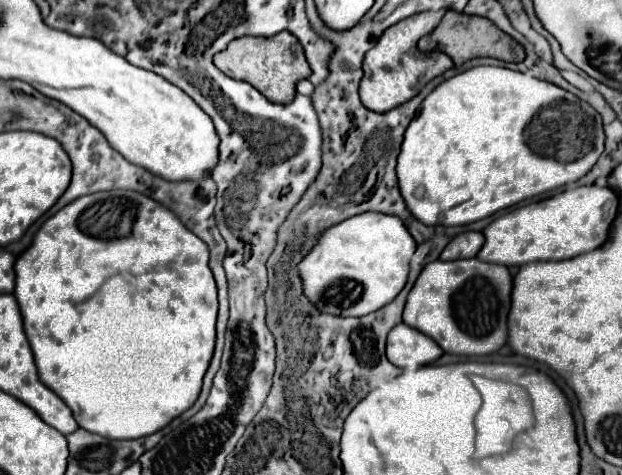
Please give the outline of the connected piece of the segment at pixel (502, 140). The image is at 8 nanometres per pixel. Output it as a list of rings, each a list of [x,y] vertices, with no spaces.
[[[472,67],[442,81],[410,121],[396,175],[410,213],[424,225],[468,225],[584,177],[604,151],[602,117],[576,95],[506,67]]]

